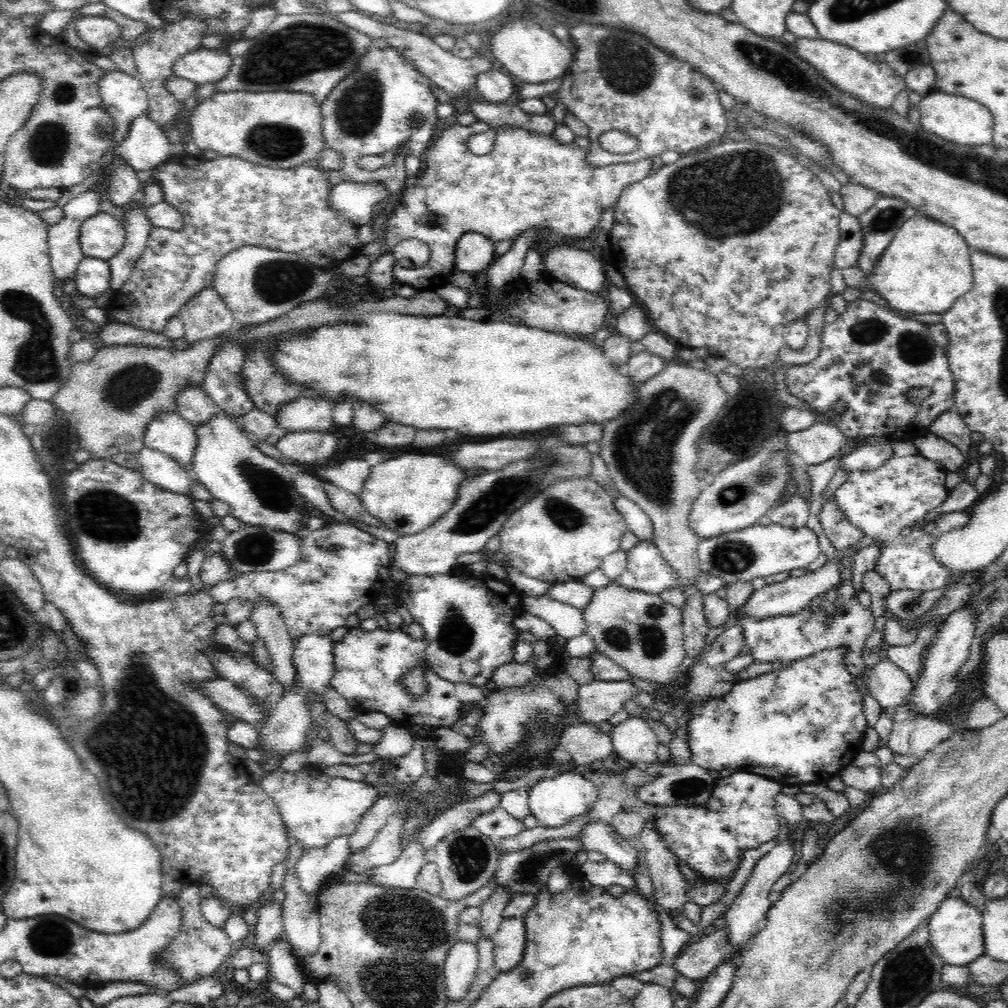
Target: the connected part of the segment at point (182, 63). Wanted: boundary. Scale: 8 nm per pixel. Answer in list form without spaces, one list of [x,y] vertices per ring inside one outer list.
[[[200,48],[184,54],[174,64],[174,76],[200,84],[220,82],[232,66],[228,49]]]

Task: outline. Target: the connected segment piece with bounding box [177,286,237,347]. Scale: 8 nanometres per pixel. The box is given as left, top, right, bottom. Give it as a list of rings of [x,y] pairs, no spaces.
[[[212,286],[190,298],[180,308],[177,317],[182,320],[184,337],[192,347],[202,340],[224,336],[237,326],[232,311]]]

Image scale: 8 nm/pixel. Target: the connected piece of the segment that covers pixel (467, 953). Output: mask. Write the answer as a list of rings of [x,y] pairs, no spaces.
[[[457,941],[448,950],[444,965],[446,995],[452,1002],[464,1000],[470,991],[478,968],[476,943]]]

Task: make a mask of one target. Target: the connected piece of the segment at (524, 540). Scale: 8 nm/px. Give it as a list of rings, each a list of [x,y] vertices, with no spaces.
[[[590,477],[556,480],[552,486],[542,490],[536,498],[530,500],[522,509],[516,510],[504,522],[499,534],[501,548],[498,550],[497,560],[507,571],[514,569],[518,573],[552,585],[581,580],[589,572],[601,568],[604,557],[620,549],[627,524],[618,513],[613,498],[610,492]]]

